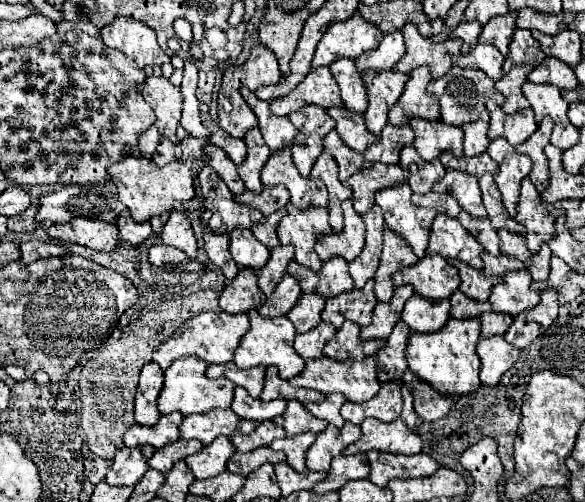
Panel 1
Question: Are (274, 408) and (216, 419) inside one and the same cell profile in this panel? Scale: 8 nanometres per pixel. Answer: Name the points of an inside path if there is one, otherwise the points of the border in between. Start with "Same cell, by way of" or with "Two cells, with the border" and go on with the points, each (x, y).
Two cells, with the border (231, 407), (231, 410), (235, 412), (235, 414), (239, 416), (239, 418), (254, 420), (258, 423)

